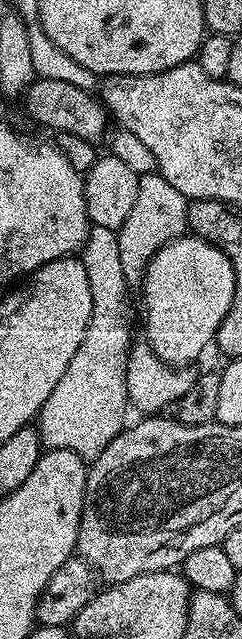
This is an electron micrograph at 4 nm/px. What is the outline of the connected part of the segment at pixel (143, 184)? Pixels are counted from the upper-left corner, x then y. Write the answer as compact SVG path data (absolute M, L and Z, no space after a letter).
M144 173L139 176L136 204L128 219L117 230L116 240L120 247L120 263L126 280L141 282L148 263L167 244L187 230L189 200L176 187L168 183L160 173Z

